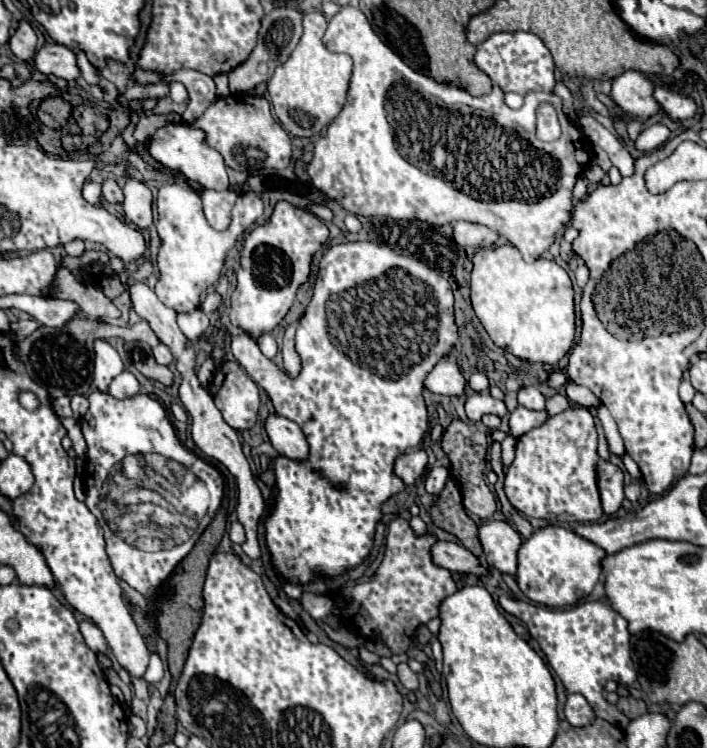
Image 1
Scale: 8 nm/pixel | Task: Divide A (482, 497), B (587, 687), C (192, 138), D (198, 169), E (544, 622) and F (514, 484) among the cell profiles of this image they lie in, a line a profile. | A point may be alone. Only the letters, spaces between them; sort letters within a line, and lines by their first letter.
A
B E
C D
F

